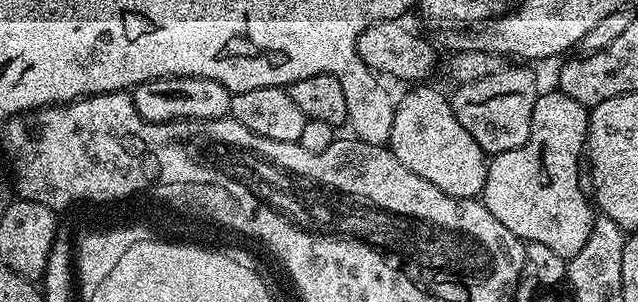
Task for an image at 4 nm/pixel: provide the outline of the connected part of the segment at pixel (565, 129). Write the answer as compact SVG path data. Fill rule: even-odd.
M551 89L547 95L546 92L539 94L536 105L532 109L532 129L528 133L528 141L524 141L524 145L520 145L516 149L495 155L489 160L486 169L486 180L482 186L480 196L480 202L486 206L488 213L492 213L492 217L496 217L496 221L500 221L500 225L504 225L504 229L508 229L517 239L521 239L526 243L548 245L548 249L552 249L552 253L556 253L560 258L567 261L576 253L580 253L580 249L584 249L584 241L588 241L596 218L595 212L592 210L591 200L589 198L586 198L587 200L582 199L582 191L578 188L578 158L583 158L584 155L589 124L590 112L584 105L580 105L580 101L572 101L572 97L568 97L563 91L557 89Z

